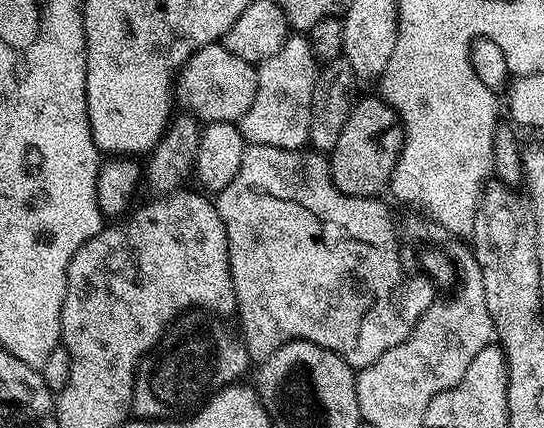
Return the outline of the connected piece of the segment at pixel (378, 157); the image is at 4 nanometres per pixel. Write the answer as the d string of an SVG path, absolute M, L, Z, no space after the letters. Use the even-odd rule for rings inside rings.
M381 96L362 98L359 102L357 99L350 107L348 120L344 120L344 132L340 132L336 148L328 154L330 175L336 188L348 196L373 198L381 195L381 190L385 191L390 185L405 139L400 116Z

